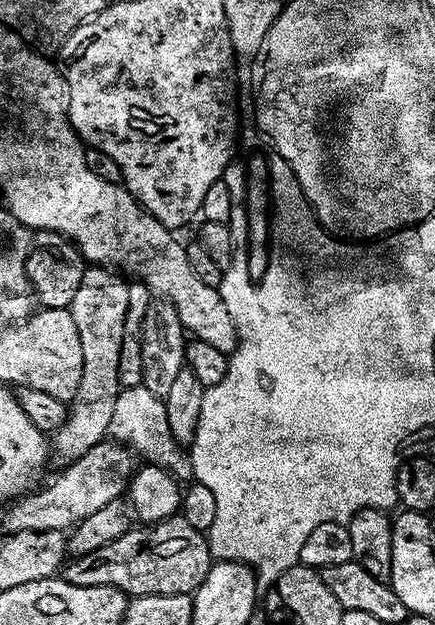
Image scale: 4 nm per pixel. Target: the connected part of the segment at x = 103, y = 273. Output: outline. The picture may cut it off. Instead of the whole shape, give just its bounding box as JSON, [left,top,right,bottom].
[50,265,129,463]

